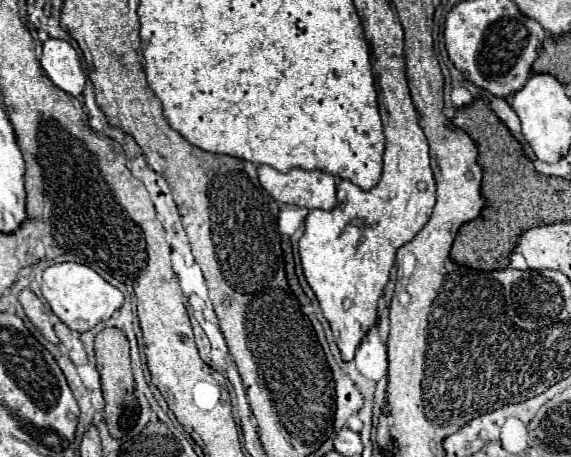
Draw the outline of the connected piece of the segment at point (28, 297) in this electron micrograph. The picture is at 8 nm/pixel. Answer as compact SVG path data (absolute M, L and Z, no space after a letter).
M22 289L22 291L18 293L18 301L20 301L20 305L24 307L26 317L42 331L42 335L44 335L48 341L58 343L58 337L56 337L56 333L54 333L54 329L52 329L52 325L50 325L50 313L48 313L46 305L34 295L34 291Z

